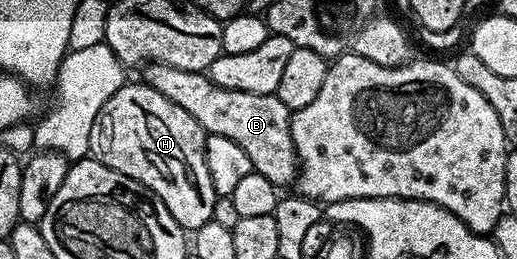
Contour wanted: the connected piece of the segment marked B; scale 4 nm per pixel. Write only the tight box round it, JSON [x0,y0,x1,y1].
[142,62,298,188]

